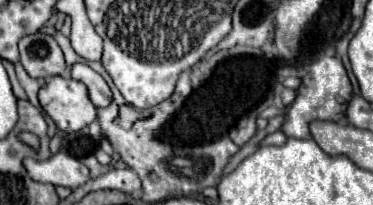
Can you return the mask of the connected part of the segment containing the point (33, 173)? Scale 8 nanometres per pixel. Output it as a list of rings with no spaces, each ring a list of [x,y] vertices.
[[[60,151],[44,162],[28,158],[28,160],[24,160],[24,166],[26,166],[30,178],[36,182],[42,182],[42,184],[78,188],[90,180],[88,166],[66,151]]]

